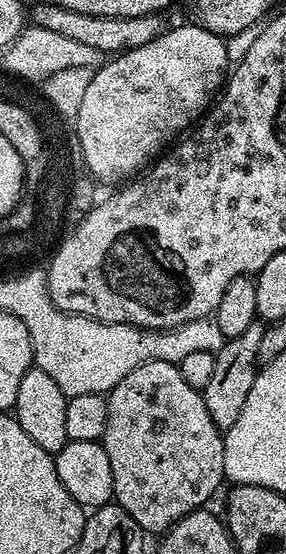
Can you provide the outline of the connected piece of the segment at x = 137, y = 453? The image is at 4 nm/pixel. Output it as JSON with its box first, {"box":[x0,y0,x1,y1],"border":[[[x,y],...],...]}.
{"box":[101,360,224,533],"border":[[[150,360],[137,366],[107,396],[107,421],[101,443],[113,469],[114,503],[122,506],[144,533],[166,533],[183,516],[202,509],[219,483],[224,483],[223,437],[213,418],[209,418],[209,410],[205,410],[202,391],[181,378],[179,365]]]}

